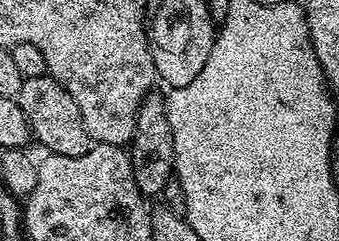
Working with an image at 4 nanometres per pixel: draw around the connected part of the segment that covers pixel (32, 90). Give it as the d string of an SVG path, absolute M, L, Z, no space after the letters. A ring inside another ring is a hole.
M50 74L23 79L22 88L16 98L30 126L31 136L35 140L39 139L49 154L80 157L90 151L92 140L88 129L84 129L80 105L76 105L72 93L68 93L68 89L64 89L64 85L57 83Z

